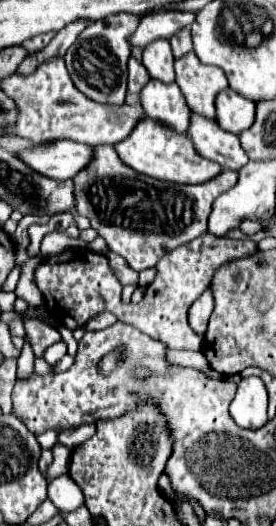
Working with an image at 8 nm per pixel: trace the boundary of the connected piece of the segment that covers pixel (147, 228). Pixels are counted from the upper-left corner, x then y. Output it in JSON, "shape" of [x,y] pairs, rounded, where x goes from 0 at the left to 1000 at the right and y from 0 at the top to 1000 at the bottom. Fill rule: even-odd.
{"shape":[[[348,278],[341,304],[268,338],[275,399],[326,418],[333,433],[384,456],[406,479],[457,490],[464,502],[507,517],[565,506],[609,475],[746,445],[768,384],[833,361],[855,342],[855,327],[804,323],[775,342],[717,354],[609,350],[493,331],[471,316],[449,316],[413,278]]]}

